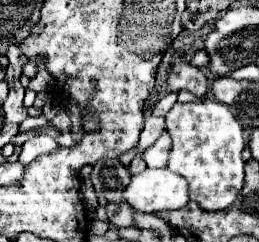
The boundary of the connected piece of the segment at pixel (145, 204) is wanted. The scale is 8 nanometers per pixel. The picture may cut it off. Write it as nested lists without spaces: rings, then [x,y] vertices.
[[[144,169],[142,173],[132,175],[124,199],[136,211],[146,213],[180,209],[190,201],[188,183],[170,169]]]

